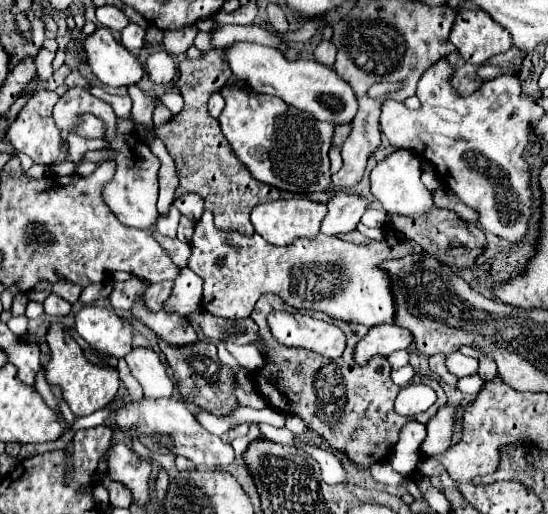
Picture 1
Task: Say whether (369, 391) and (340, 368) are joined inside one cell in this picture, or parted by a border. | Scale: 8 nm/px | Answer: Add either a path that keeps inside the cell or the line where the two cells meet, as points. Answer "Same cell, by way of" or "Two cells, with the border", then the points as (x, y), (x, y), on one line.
Same cell, by way of (370, 386), (357, 381)

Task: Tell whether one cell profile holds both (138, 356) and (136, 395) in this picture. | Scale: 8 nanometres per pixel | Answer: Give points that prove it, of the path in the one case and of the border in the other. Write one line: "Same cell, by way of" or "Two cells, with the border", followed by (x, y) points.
Two cells, with the border (124, 358), (124, 360), (127, 362), (127, 365), (129, 366), (131, 375), (141, 384), (144, 393), (144, 398)

